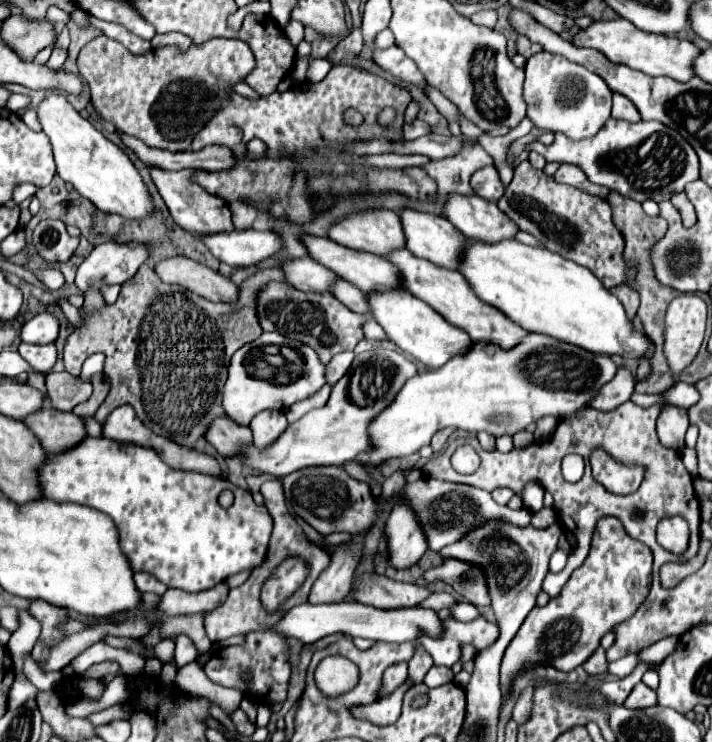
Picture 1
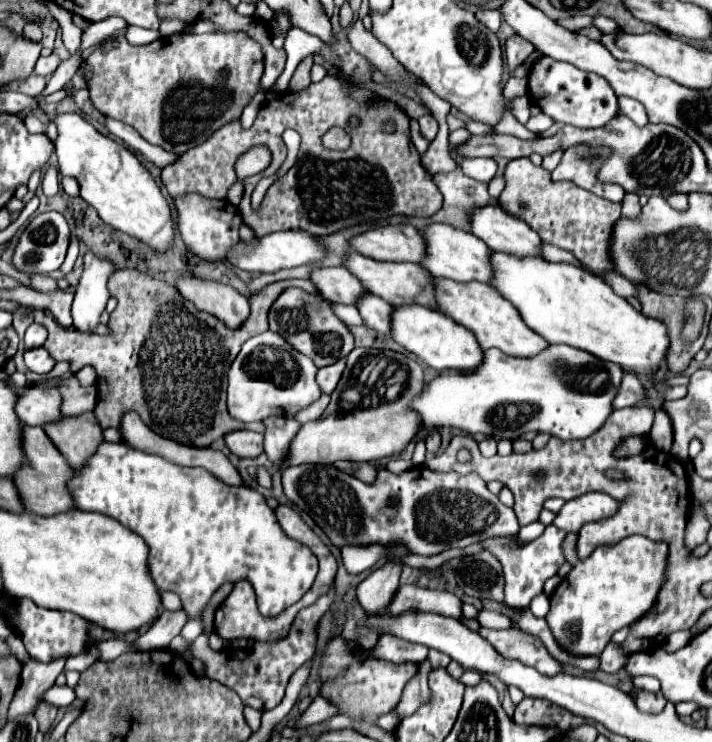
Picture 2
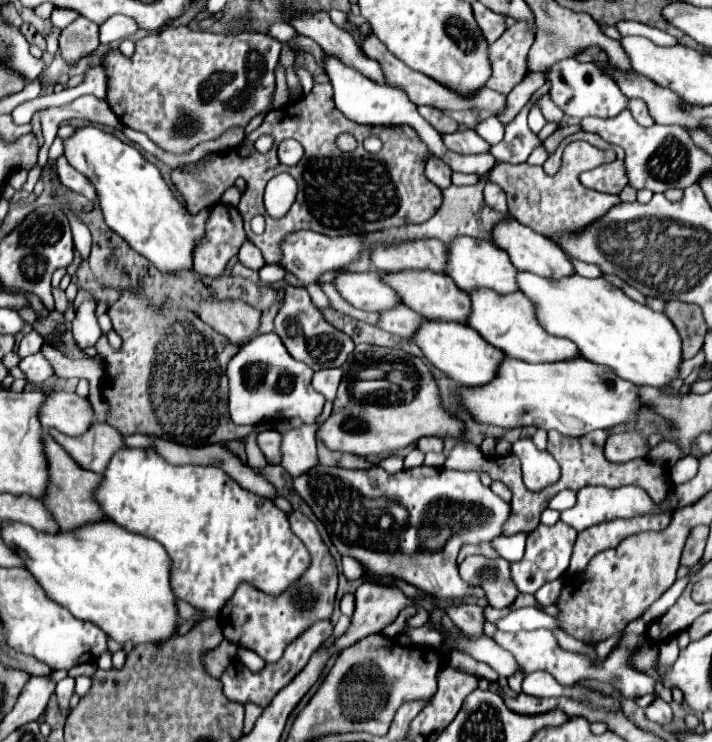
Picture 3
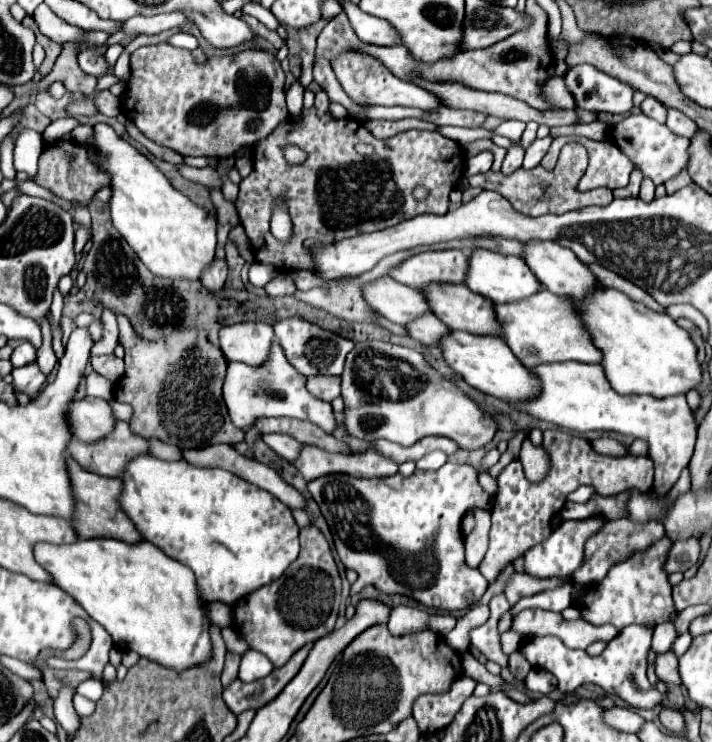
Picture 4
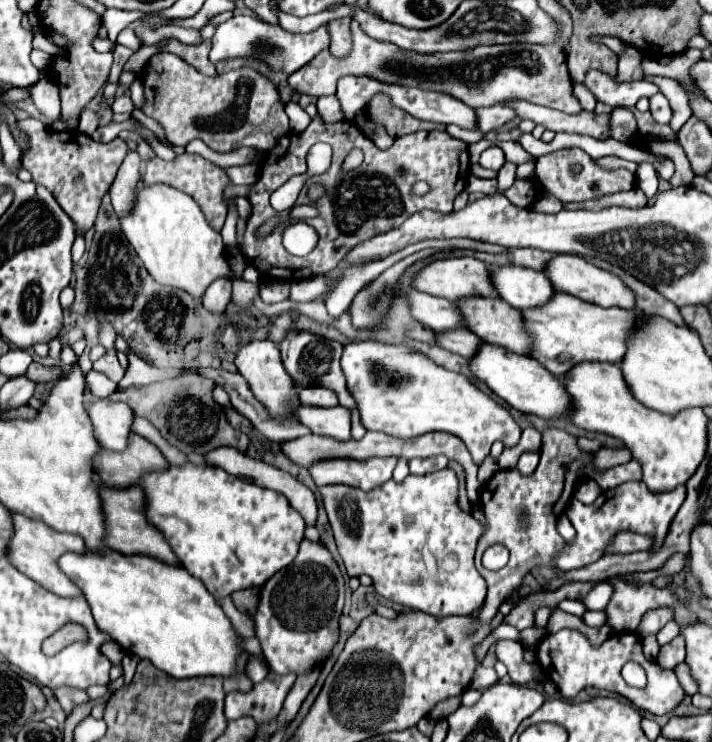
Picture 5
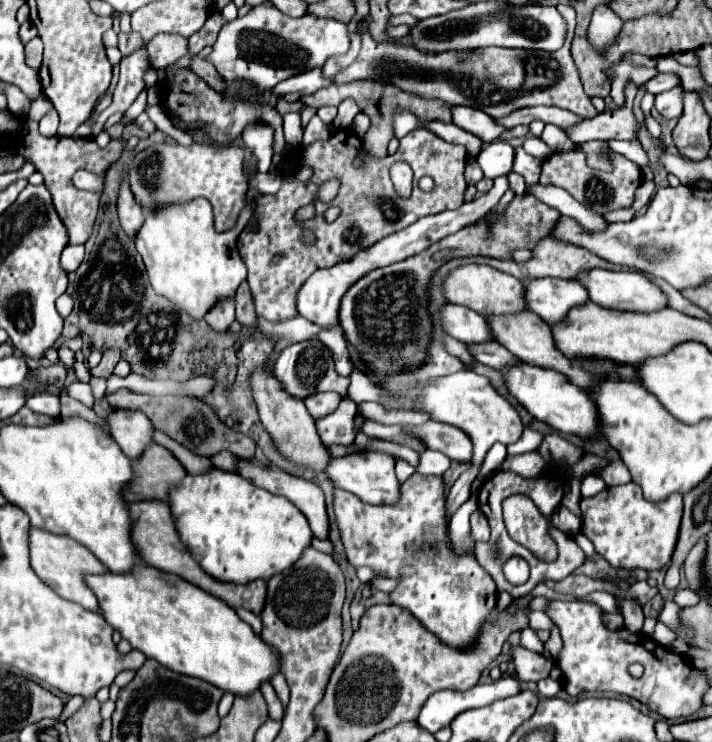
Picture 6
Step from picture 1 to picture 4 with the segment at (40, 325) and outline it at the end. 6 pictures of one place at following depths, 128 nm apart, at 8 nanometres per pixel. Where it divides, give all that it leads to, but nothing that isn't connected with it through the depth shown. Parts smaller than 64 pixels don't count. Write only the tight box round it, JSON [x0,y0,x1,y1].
[10,342,36,368]

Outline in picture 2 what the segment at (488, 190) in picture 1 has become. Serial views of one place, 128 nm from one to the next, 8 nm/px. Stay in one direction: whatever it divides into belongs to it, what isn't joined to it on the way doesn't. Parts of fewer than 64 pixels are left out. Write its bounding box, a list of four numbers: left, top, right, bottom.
[456,158,498,184]

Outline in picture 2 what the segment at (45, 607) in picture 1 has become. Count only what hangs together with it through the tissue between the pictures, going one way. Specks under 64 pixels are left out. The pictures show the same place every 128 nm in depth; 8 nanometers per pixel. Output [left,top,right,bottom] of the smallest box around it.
[4,596,88,662]

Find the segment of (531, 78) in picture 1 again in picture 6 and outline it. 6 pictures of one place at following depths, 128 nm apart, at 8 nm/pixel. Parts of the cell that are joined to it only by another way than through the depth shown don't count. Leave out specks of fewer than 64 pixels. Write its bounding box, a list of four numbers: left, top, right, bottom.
[644,74,678,94]

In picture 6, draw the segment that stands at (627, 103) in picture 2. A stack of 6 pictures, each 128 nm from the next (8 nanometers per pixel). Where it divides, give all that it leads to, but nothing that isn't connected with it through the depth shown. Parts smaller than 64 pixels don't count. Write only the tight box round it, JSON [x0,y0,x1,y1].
[654,88,682,120]

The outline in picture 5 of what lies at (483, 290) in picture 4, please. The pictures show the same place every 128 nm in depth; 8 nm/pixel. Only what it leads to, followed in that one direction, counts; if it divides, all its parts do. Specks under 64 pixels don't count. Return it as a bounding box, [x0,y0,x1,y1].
[490,264,554,310]

